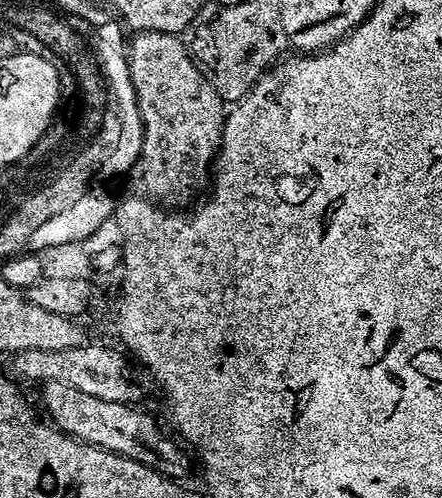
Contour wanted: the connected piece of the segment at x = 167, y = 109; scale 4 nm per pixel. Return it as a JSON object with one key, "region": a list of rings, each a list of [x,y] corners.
{"region":[[[142,31],[131,36],[126,43],[126,54],[128,58],[130,79],[133,82],[134,93],[136,94],[138,113],[141,115],[141,128],[144,130],[142,137],[141,153],[138,162],[138,172],[140,171],[140,179],[144,182],[143,194],[149,200],[155,201],[157,204],[163,205],[168,209],[180,209],[188,203],[200,190],[207,188],[210,183],[210,176],[214,171],[214,164],[217,162],[220,154],[220,138],[224,132],[224,121],[226,118],[226,103],[221,99],[219,93],[214,89],[214,85],[210,85],[210,81],[206,81],[203,73],[196,68],[196,63],[188,56],[188,48],[185,40],[179,34],[171,35],[170,33],[162,33],[161,31]]]}

